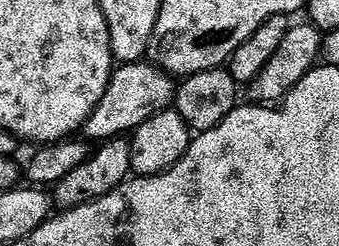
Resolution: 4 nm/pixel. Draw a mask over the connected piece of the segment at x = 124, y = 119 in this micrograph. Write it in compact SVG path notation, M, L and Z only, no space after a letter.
M143 61L124 64L113 69L107 92L104 93L102 100L94 108L94 112L83 124L82 133L85 134L83 137L85 139L107 140L127 135L135 130L153 112L169 105L174 86L168 82L171 82L169 75L151 64L145 64Z

